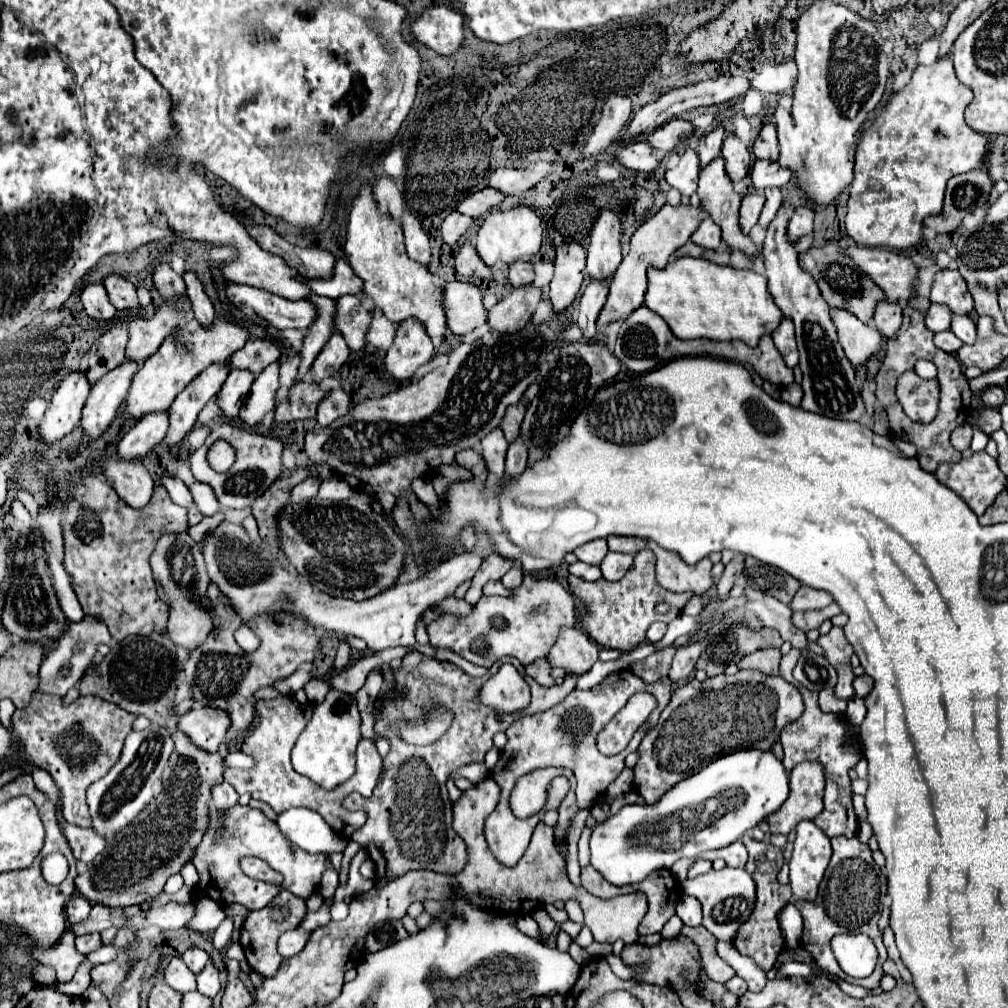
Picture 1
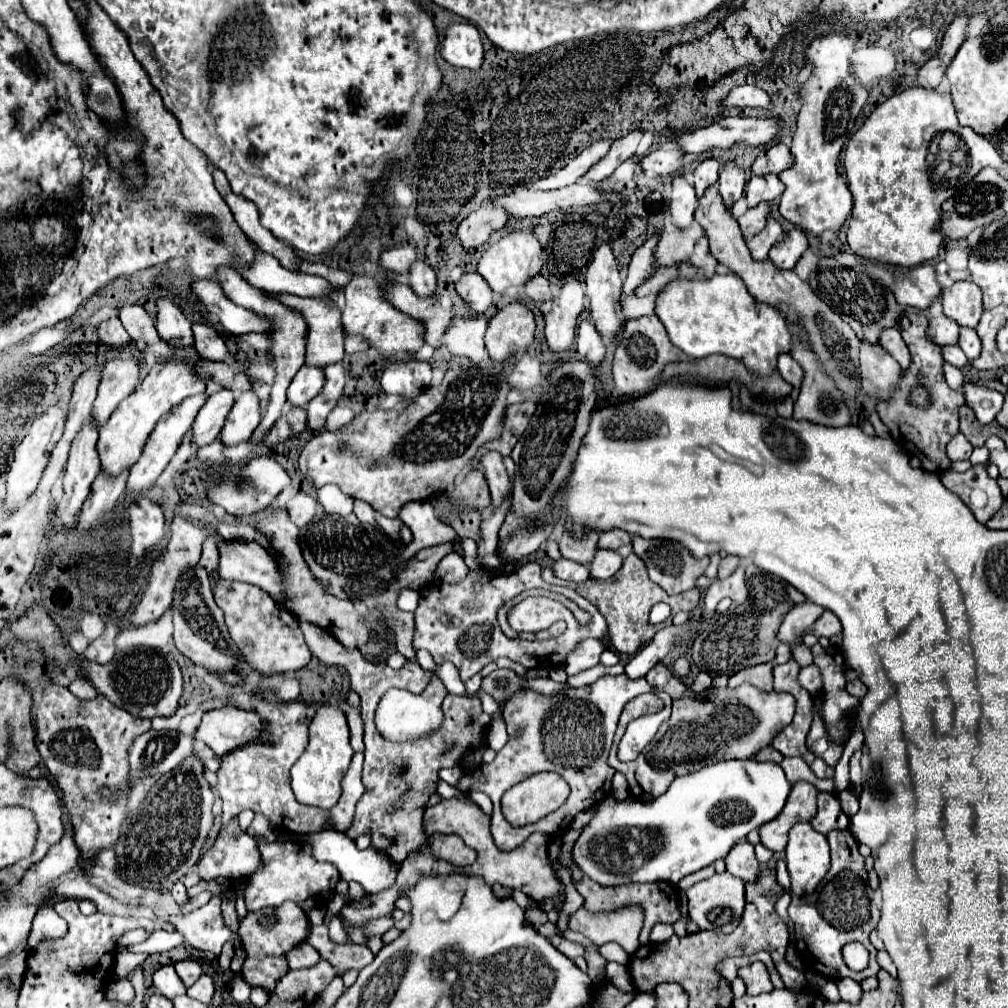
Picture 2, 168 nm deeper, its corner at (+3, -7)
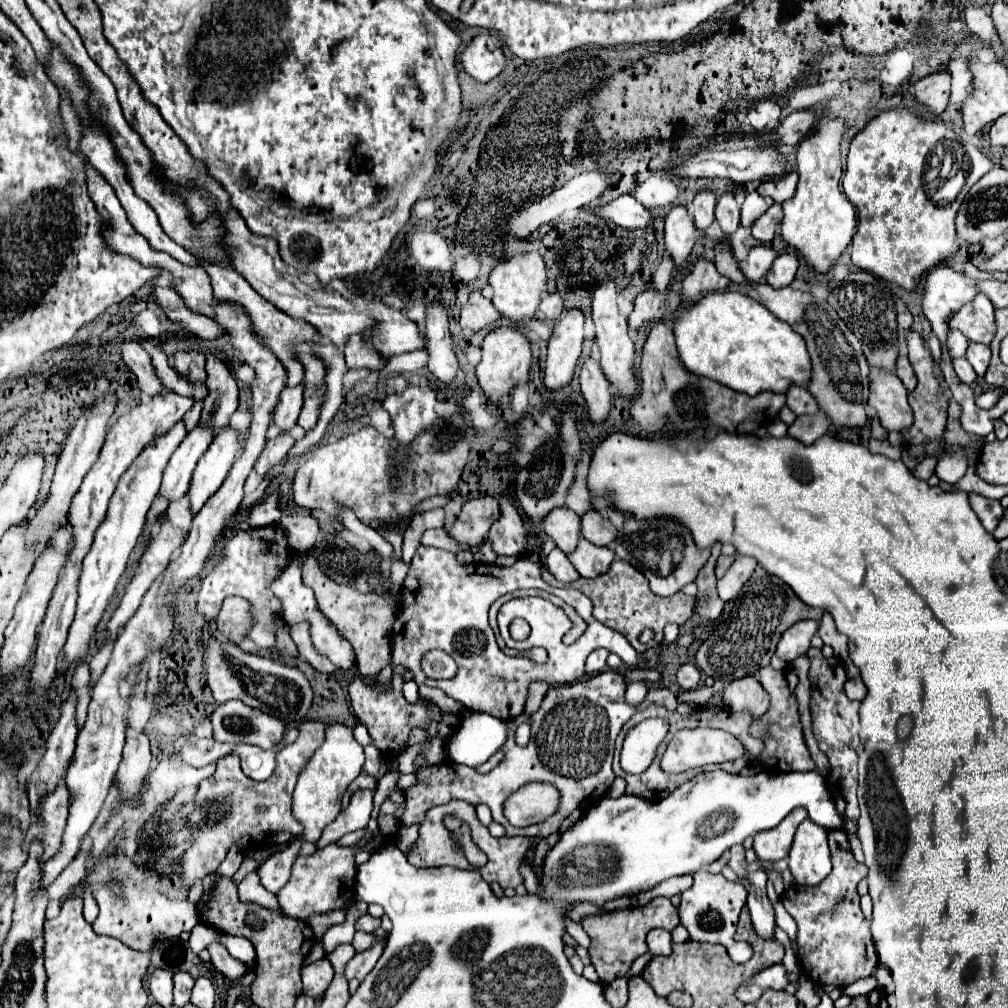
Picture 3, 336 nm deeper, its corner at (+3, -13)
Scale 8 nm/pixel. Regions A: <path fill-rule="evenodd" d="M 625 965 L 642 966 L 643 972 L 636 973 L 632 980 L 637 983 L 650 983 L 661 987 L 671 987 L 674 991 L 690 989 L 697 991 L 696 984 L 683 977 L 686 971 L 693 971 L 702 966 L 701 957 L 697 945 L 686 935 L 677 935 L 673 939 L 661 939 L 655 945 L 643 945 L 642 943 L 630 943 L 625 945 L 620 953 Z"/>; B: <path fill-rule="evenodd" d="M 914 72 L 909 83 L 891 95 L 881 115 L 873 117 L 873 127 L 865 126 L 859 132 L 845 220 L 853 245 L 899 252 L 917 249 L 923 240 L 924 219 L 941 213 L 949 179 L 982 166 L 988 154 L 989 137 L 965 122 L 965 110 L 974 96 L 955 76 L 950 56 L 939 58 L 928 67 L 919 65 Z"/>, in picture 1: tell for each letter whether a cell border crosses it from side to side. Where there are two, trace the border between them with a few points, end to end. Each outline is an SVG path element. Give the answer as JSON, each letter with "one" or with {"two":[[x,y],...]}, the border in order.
{"A":"one","B":"one"}

